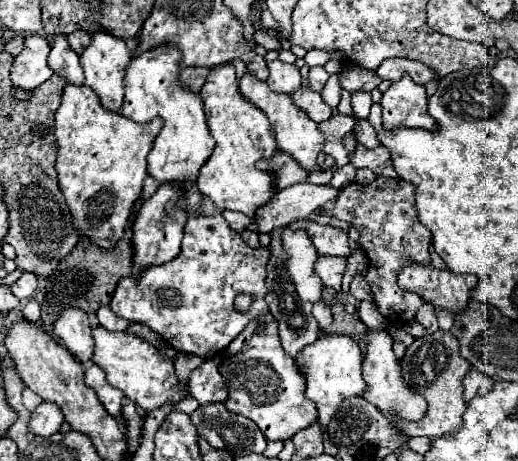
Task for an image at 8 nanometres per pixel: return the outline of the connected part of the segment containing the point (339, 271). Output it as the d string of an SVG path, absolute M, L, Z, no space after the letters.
M319 257L315 261L315 275L323 281L323 285L341 291L341 279L345 275L347 259L345 257Z

